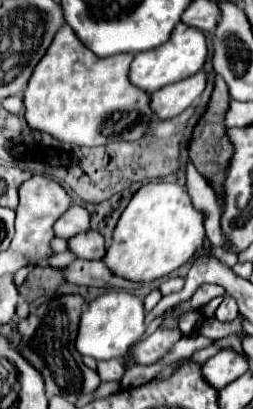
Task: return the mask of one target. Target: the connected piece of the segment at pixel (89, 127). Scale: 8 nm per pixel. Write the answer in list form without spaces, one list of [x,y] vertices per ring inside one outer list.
[[[63,25],[57,33],[55,33],[55,39],[51,43],[51,47],[47,49],[47,55],[43,55],[43,59],[39,61],[39,67],[35,67],[35,75],[31,75],[29,83],[27,83],[27,89],[25,89],[25,97],[23,97],[23,103],[25,103],[25,121],[27,125],[33,129],[33,131],[41,131],[41,133],[49,133],[53,135],[55,139],[61,139],[65,143],[75,143],[75,145],[107,145],[107,143],[113,143],[113,141],[137,141],[149,127],[149,121],[157,121],[157,117],[151,113],[149,109],[149,95],[137,87],[133,87],[129,83],[129,65],[133,61],[133,55],[131,53],[119,53],[119,55],[109,55],[109,57],[97,57],[93,55],[77,37],[75,33],[71,31],[69,25]]]

